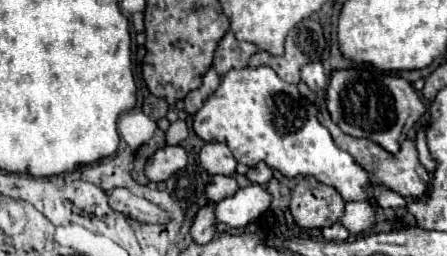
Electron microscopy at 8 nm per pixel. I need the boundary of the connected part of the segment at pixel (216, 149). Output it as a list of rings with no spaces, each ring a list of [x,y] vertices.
[[[204,144],[200,150],[200,164],[208,174],[222,174],[234,176],[236,174],[236,160],[230,154],[226,144]]]

